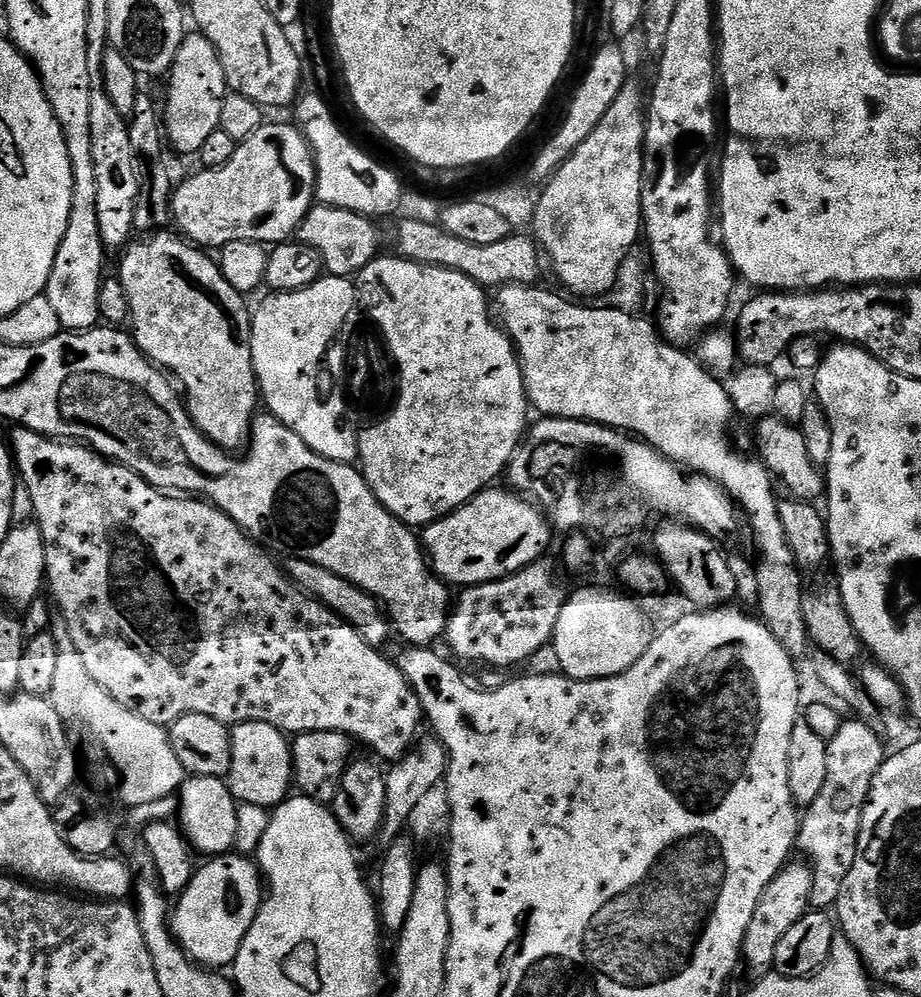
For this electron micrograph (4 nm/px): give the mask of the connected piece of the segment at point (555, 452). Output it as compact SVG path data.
M586 420L537 421L508 463L506 480L517 493L539 505L553 529L612 540L646 527L655 516L664 516L660 518L688 524L724 542L740 524L742 528L736 501L720 485L702 475L689 474L643 440Z

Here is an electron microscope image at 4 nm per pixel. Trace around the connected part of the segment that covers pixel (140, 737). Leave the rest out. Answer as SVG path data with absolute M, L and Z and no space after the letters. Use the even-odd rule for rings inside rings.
M62 618L53 619L50 625L53 638L58 642L58 663L54 665L54 686L50 693L52 704L58 710L58 714L69 725L81 724L94 739L100 743L100 748L109 756L111 767L115 768L119 779L124 779L124 785L120 788L120 796L132 808L148 808L159 800L168 800L177 795L178 789L186 779L186 773L182 762L178 762L178 754L174 754L174 746L169 729L162 724L146 722L146 718L138 718L138 714L126 710L122 702L114 702L94 677L86 670L82 662L82 654L74 647L74 638L70 638L70 630Z

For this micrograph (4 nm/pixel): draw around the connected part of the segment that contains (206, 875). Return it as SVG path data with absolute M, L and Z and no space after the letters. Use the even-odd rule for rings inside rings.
M221 854L207 862L193 871L191 882L179 893L170 924L197 965L224 970L236 963L238 950L264 903L266 884L257 861L247 855Z

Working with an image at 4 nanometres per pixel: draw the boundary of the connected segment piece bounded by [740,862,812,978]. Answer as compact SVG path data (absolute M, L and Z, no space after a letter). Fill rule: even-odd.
M789 862L783 870L766 886L754 914L750 917L750 926L746 926L746 938L740 943L740 955L743 967L748 967L752 978L763 978L774 969L774 954L778 951L778 942L810 910L812 903L812 865L808 862L795 864Z

